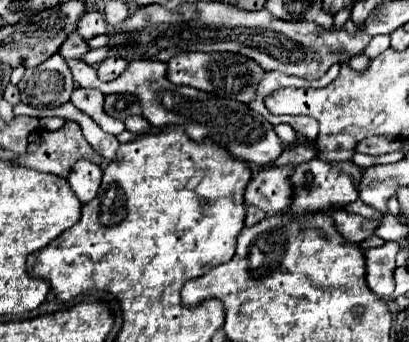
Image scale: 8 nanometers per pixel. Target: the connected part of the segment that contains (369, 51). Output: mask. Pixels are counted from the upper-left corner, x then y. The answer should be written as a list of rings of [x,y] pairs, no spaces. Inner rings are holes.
[[[377,35],[377,37],[371,41],[371,45],[363,51],[363,55],[375,59],[375,57],[377,57],[379,53],[383,53],[387,47],[389,47],[389,35]]]

